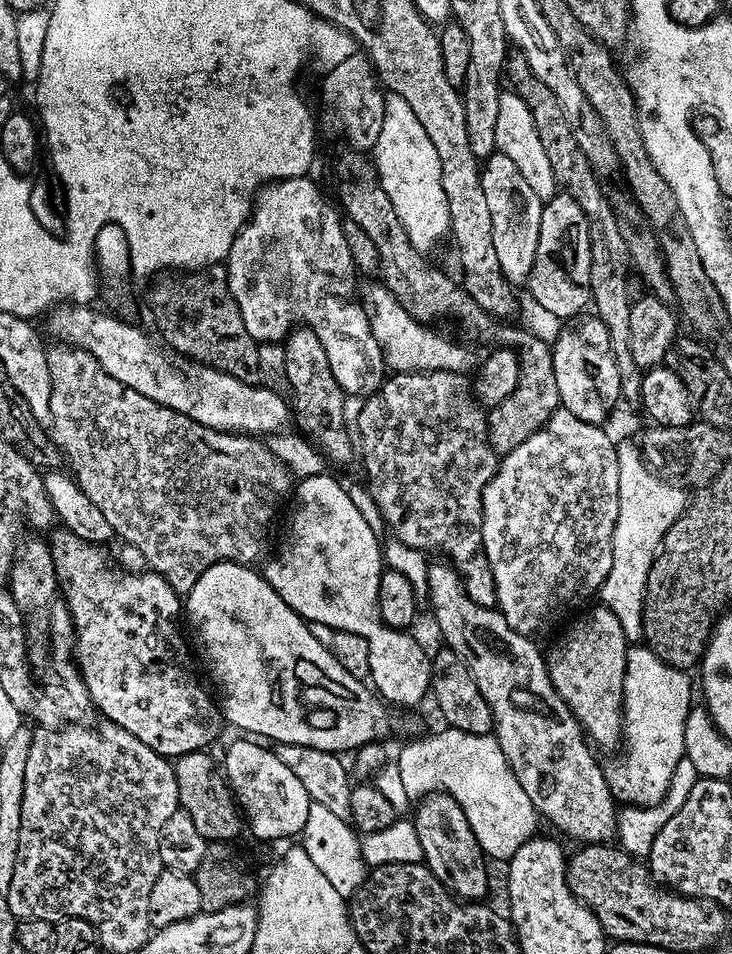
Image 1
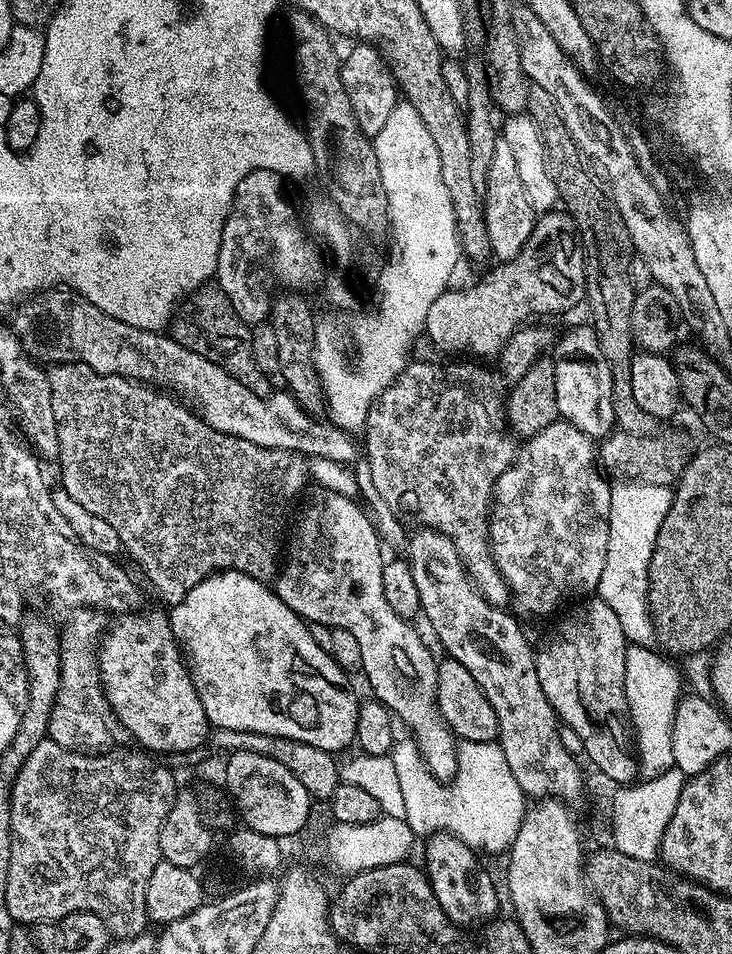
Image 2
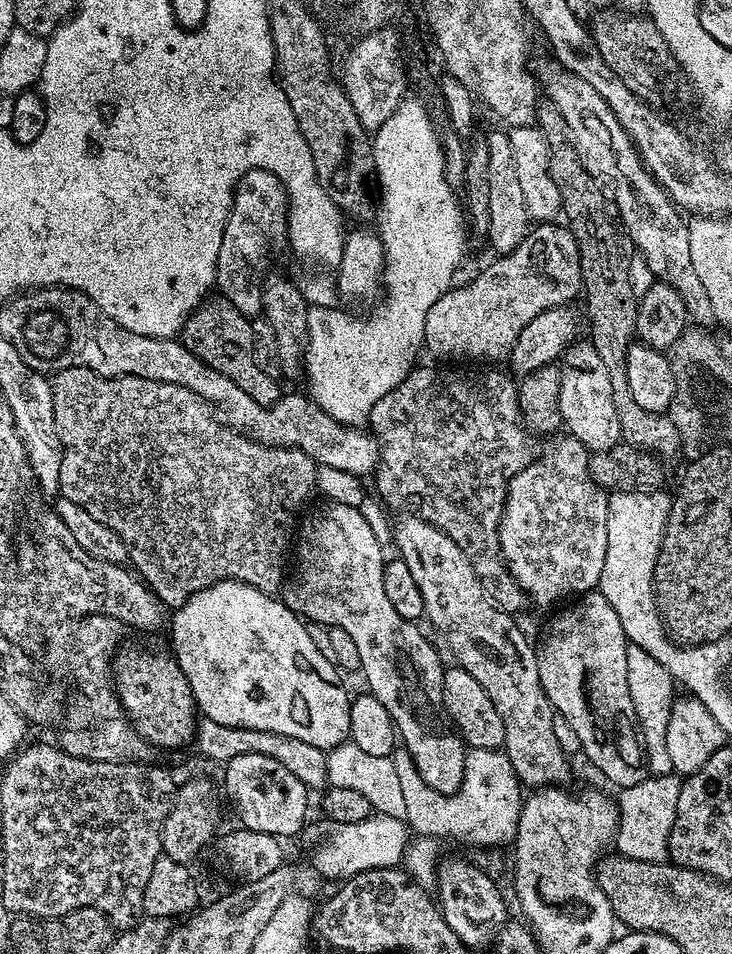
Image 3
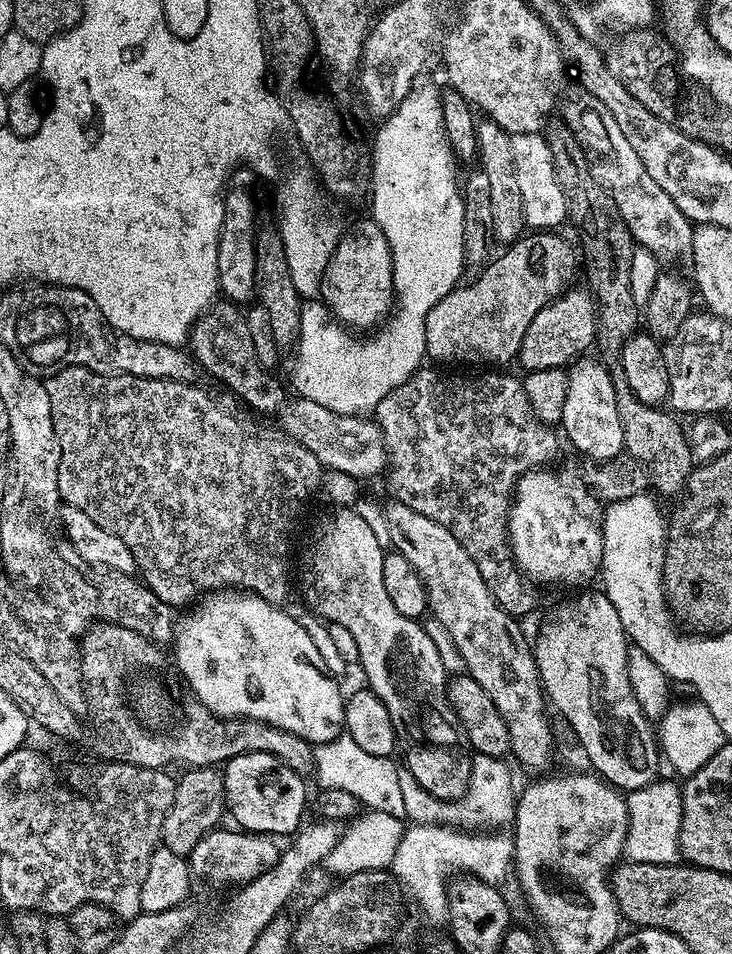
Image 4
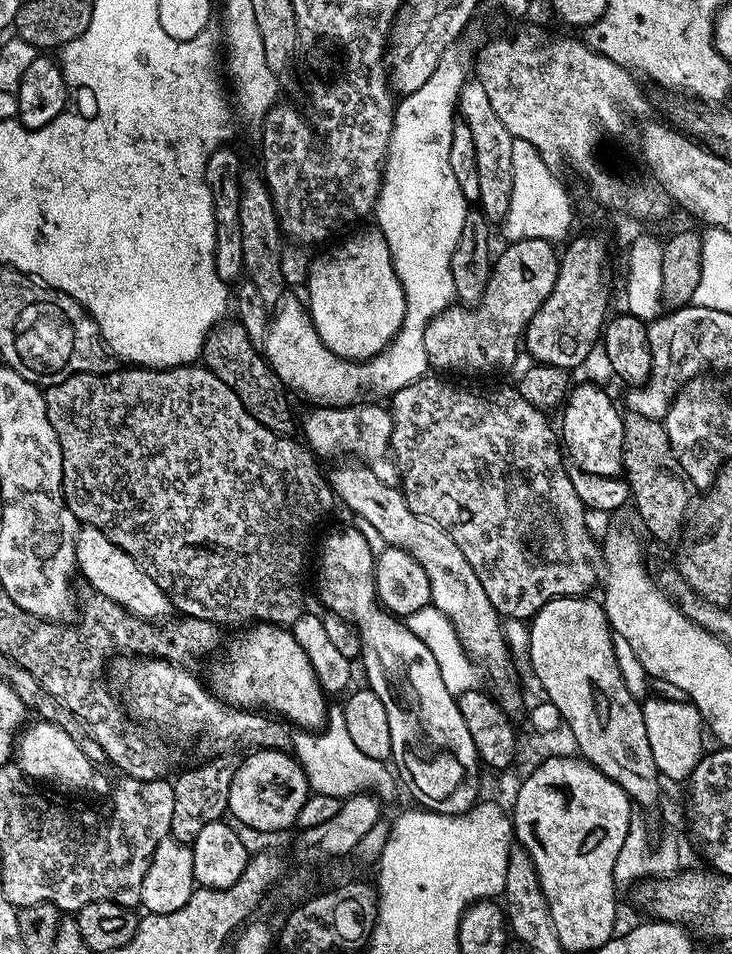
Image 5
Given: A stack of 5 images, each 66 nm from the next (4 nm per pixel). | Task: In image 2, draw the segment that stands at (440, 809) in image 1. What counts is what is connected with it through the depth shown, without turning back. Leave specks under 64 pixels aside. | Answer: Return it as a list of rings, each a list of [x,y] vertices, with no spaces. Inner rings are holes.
[[[433,832],[425,844],[428,845],[424,848],[422,864],[434,890],[434,898],[438,898],[438,906],[442,906],[444,913],[461,926],[479,925],[493,919],[497,915],[500,896],[492,885],[491,874],[480,865],[481,857],[451,832]]]

